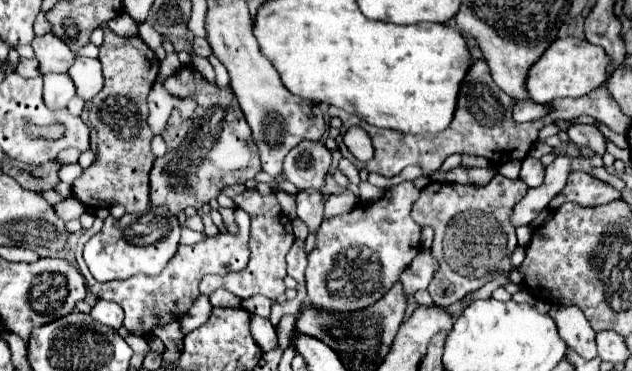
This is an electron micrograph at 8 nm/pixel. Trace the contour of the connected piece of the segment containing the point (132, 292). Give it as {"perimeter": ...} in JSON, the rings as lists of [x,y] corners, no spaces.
{"perimeter":[[[236,208],[234,210],[234,218],[236,218],[236,226],[238,226],[238,234],[230,234],[220,232],[216,236],[206,236],[202,242],[192,244],[192,246],[180,246],[176,256],[168,262],[168,266],[158,274],[158,276],[144,276],[138,274],[134,278],[126,278],[126,280],[112,280],[112,282],[98,282],[92,278],[80,250],[84,248],[84,244],[102,230],[104,222],[100,218],[94,220],[94,226],[88,228],[80,240],[78,240],[78,248],[76,248],[76,260],[78,260],[78,268],[82,272],[82,276],[86,278],[86,284],[90,288],[90,292],[98,298],[104,300],[112,300],[116,304],[120,304],[124,308],[124,326],[128,330],[132,330],[138,336],[146,336],[150,334],[150,330],[154,326],[160,324],[168,324],[174,318],[180,318],[194,302],[194,298],[198,298],[198,284],[202,280],[202,276],[206,274],[230,274],[230,272],[240,272],[248,266],[248,258],[250,258],[250,248],[248,248],[248,236],[250,236],[250,216]]]}

